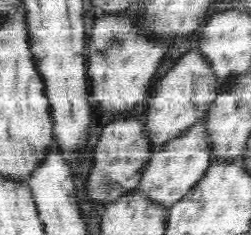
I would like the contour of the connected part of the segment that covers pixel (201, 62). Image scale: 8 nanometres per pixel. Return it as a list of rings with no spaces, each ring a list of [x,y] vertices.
[[[197,47],[180,56],[156,85],[156,92],[148,102],[148,131],[152,132],[152,143],[160,146],[178,135],[186,127],[196,123],[196,118],[205,115],[214,97],[219,93],[221,83],[211,59]]]

